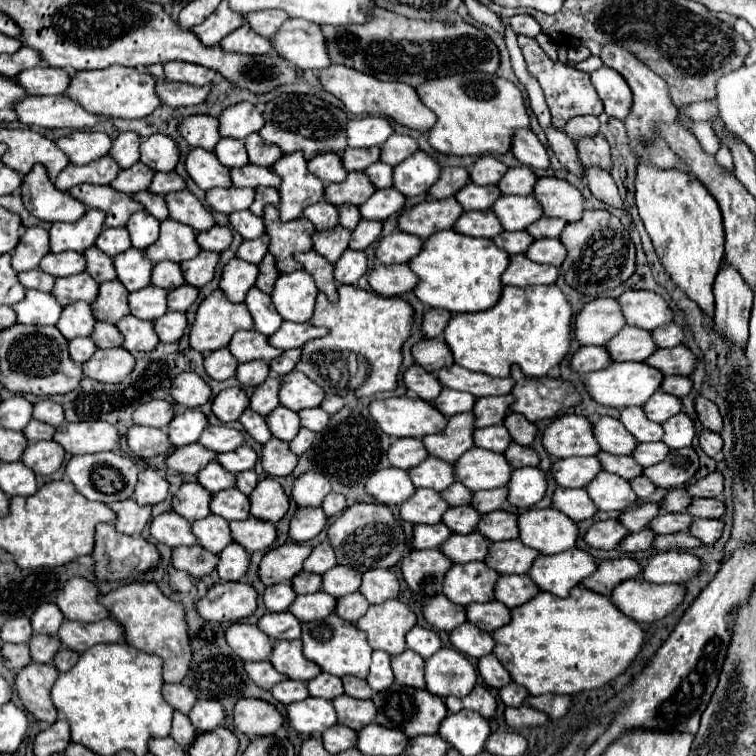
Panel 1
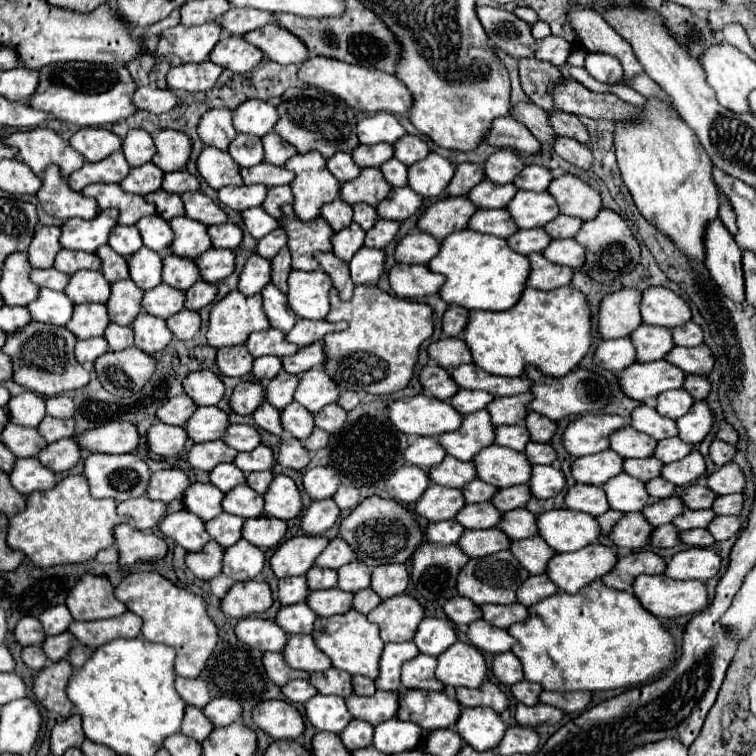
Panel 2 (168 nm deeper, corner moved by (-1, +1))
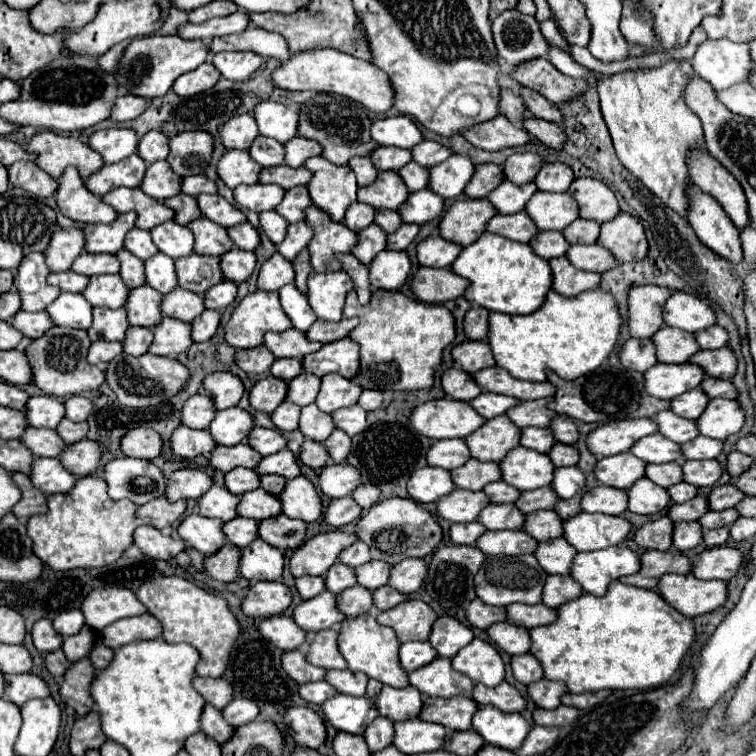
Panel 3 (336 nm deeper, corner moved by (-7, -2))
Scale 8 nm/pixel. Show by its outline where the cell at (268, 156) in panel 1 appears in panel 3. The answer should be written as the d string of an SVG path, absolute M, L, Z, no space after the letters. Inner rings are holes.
M294 136L292 140L284 142L284 150L286 150L284 164L290 168L300 168L308 158L320 156L320 152L322 152L318 142L308 140L308 138L300 138L300 136Z

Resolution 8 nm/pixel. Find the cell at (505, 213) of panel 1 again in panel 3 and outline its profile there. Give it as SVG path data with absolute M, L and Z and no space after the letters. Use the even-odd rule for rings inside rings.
M536 192L524 212L532 218L538 230L564 230L578 218L578 204L570 194Z

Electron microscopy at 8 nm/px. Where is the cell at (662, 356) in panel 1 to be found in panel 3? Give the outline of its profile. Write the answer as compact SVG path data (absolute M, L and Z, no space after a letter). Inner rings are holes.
M730 348L700 350L688 362L702 366L706 376L712 376L712 378L730 378L736 372L736 358L730 352Z

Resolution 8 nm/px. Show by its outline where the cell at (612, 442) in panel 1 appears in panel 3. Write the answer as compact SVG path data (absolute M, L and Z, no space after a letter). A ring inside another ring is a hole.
M652 434L652 436L644 436L642 440L638 440L630 452L646 462L652 464L664 464L664 462L678 462L684 464L686 458L680 452L680 444L664 438L662 434Z

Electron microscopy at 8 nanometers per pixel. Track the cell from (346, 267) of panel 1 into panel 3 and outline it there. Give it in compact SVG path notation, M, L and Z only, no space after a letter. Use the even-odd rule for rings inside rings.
M384 250L376 254L372 264L368 264L370 272L370 284L372 288L382 288L382 290L398 290L408 278L410 272L410 260L406 252L394 252L394 250Z

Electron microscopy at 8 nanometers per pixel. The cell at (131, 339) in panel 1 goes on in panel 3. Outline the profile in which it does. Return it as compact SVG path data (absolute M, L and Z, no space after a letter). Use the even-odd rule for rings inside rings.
M162 316L162 322L154 328L154 342L148 352L156 356L176 356L188 350L190 344L190 324Z

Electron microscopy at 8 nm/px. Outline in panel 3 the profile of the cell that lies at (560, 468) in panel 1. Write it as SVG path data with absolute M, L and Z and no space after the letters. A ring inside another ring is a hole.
M626 452L626 454L616 454L616 456L598 460L594 466L594 476L598 482L602 482L606 486L626 490L630 486L616 484L616 482L632 482L634 484L638 478L644 476L644 468L646 468L644 460L638 460L636 456Z

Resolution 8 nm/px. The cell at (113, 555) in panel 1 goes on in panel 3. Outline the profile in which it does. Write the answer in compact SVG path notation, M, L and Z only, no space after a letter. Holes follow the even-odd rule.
M140 526L134 532L134 544L148 556L154 560L170 560L174 558L178 552L184 550L184 542L182 540L174 540L172 536L162 534L160 530L152 528L152 526Z

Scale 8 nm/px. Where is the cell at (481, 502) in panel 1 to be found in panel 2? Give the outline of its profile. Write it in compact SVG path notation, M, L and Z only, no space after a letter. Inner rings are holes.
M514 485L514 487L500 489L498 495L494 495L492 503L504 513L504 511L512 511L518 507L526 507L530 497L532 497L532 493L530 493L528 485Z

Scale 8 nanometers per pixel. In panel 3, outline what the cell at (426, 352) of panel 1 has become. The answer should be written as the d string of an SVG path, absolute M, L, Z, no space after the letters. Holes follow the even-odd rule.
M466 340L466 342L458 344L458 346L454 346L452 348L452 358L468 374L474 374L474 372L478 372L482 368L488 368L488 366L496 364L492 360L490 346L484 340L478 340L478 342Z

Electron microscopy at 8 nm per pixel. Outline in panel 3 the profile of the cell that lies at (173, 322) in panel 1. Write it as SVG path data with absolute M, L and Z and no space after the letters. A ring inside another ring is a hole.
M204 310L196 320L190 322L192 326L192 340L194 342L206 342L214 336L216 328L220 324L220 312L218 310Z

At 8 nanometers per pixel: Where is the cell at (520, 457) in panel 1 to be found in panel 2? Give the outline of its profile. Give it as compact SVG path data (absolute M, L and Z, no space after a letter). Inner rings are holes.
M530 441L530 445L526 447L526 451L524 451L526 455L528 455L528 459L530 459L530 463L532 465L552 465L552 463L556 463L556 459L558 459L558 455L556 455L556 451L554 451L554 447L550 445L550 443L532 443Z

